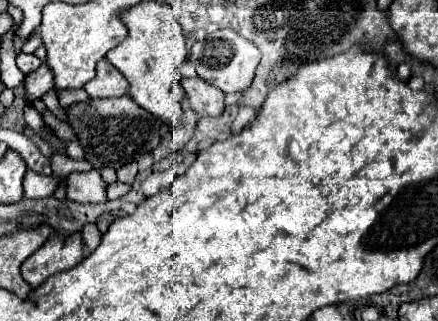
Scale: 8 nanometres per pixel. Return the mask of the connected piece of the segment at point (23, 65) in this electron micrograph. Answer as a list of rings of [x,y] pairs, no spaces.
[[[20,52],[18,56],[16,56],[16,66],[24,72],[24,74],[30,74],[32,70],[36,70],[36,66],[40,66],[40,58],[38,56],[34,56],[34,54],[24,54],[24,52]]]

